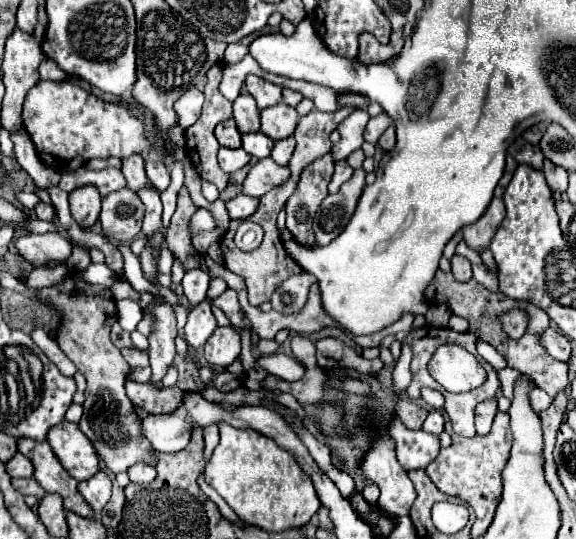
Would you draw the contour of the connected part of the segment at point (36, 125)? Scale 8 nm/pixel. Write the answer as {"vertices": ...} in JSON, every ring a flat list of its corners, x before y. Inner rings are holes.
{"vertices":[[40,80,26,94,24,126,38,150,40,160,58,172,82,168,90,158,128,158,130,154,140,154,146,158,150,150,150,144,142,134,142,120,132,116,128,108,94,98,68,80]]}

